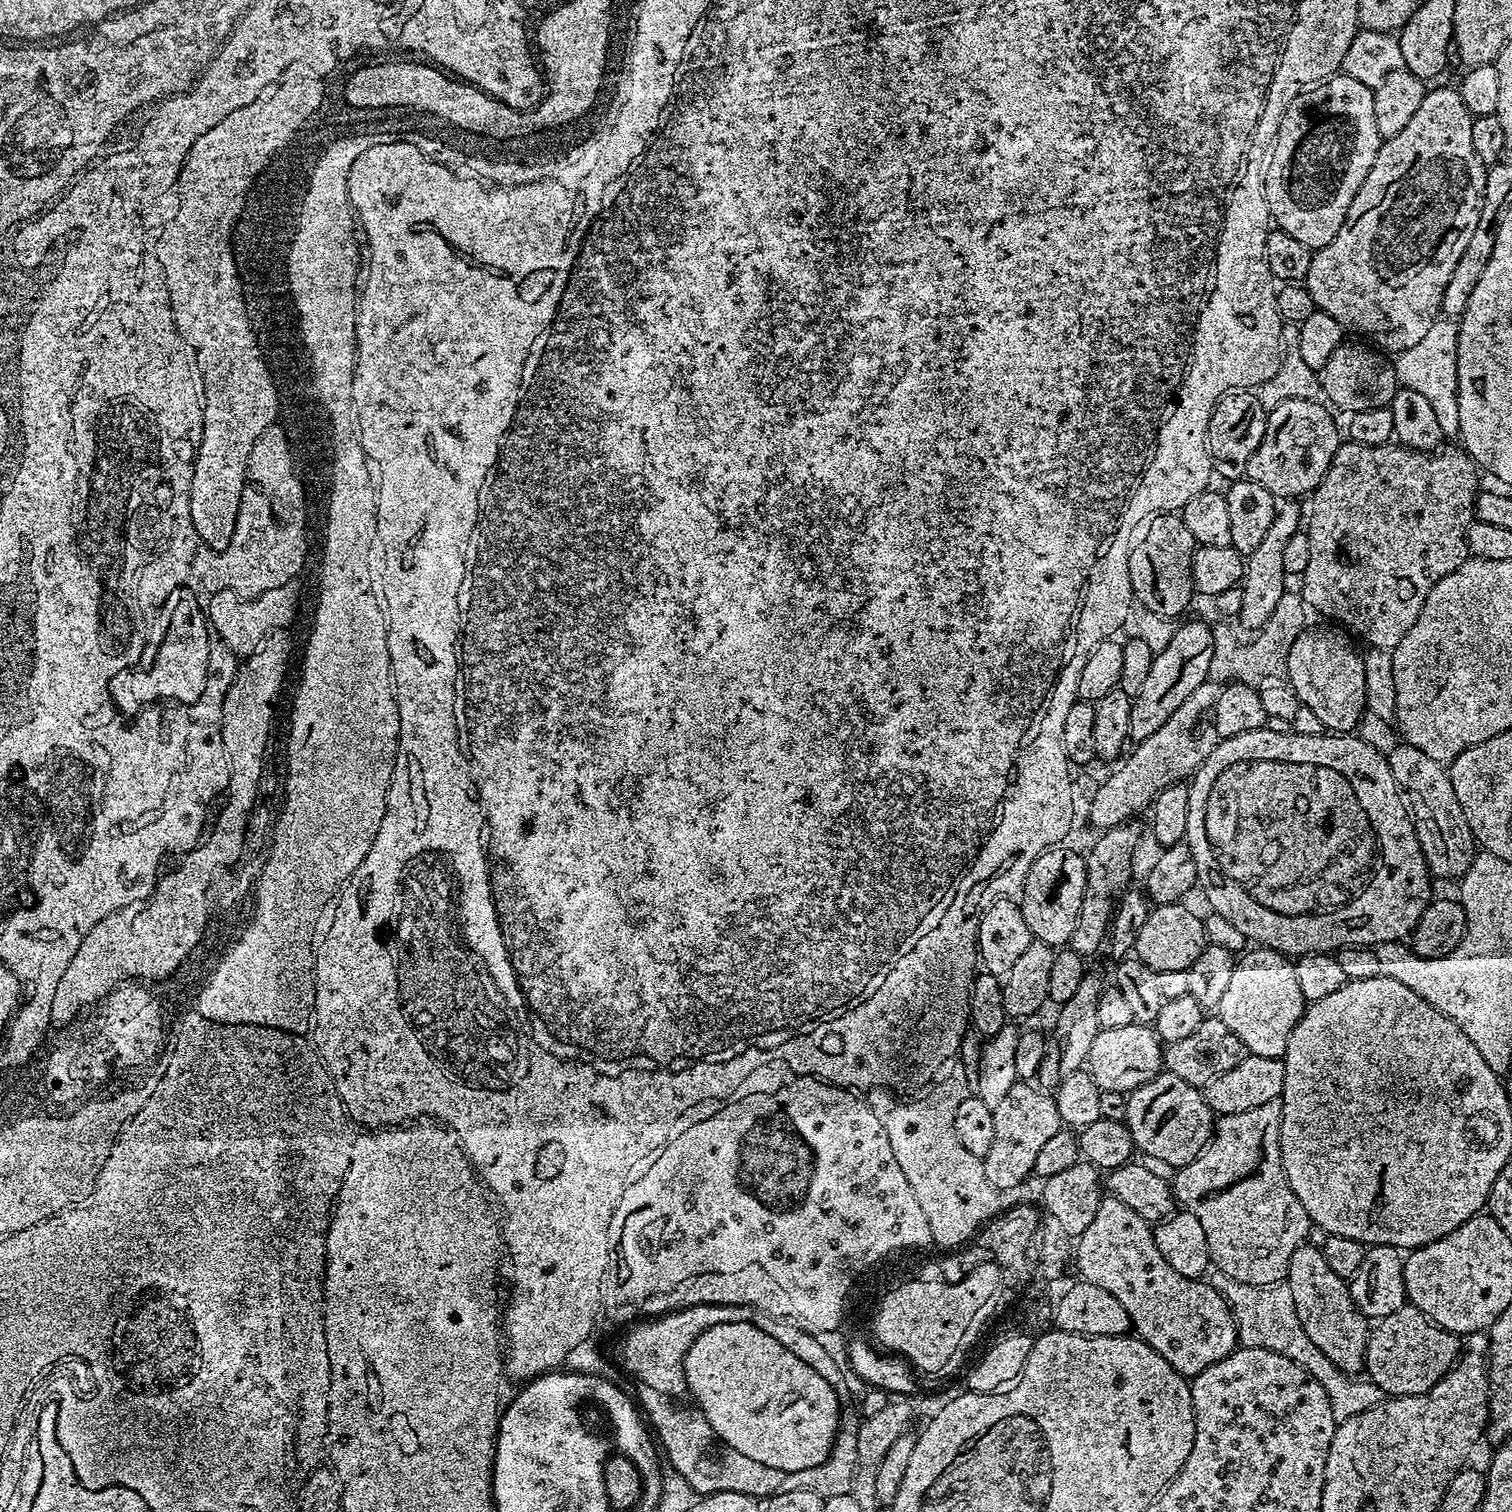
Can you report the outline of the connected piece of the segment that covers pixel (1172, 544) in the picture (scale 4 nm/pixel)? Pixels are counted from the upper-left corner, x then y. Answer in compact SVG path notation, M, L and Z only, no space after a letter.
M1157 514L1142 518L1132 531L1132 542L1128 546L1128 577L1132 587L1135 603L1145 613L1154 616L1176 618L1176 615L1188 604L1188 599L1194 596L1192 587L1192 554L1194 541L1192 535L1184 526L1184 521L1176 514Z

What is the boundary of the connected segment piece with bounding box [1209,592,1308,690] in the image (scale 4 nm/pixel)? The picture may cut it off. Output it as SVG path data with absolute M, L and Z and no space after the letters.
M1285 593L1275 607L1274 614L1267 622L1246 642L1232 640L1230 638L1215 639L1213 641L1212 656L1209 666L1209 677L1219 682L1240 683L1254 689L1260 689L1275 676L1276 668L1280 666L1281 658L1295 635L1307 625L1307 609L1299 593Z

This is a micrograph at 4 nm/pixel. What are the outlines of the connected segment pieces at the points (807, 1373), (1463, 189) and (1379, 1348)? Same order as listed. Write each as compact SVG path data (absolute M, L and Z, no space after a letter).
M748 1322L709 1323L704 1332L694 1338L688 1351L684 1354L684 1370L686 1390L697 1400L693 1401L703 1412L706 1422L716 1431L716 1437L724 1444L729 1444L732 1450L737 1451L738 1454L744 1454L747 1458L752 1458L754 1462L762 1462L762 1466L770 1466L774 1470L782 1470L784 1473L818 1466L831 1456L836 1442L836 1434L841 1424L840 1404L836 1401L835 1390L828 1385L829 1377L825 1373L815 1372L809 1364L802 1362L802 1358L794 1358L794 1354L790 1354L790 1350L786 1350L786 1346L774 1342L774 1338L770 1338L770 1334L762 1334L762 1330L758 1330Z
M1455 87L1425 91L1410 122L1376 151L1376 161L1354 194L1338 234L1325 248L1313 251L1306 277L1313 305L1336 320L1345 333L1353 332L1353 337L1363 338L1385 353L1408 350L1430 330L1450 274L1478 231L1486 168L1471 146L1473 119Z
M1405 1302L1394 1314L1375 1321L1368 1334L1364 1355L1366 1376L1369 1376L1389 1397L1417 1396L1429 1392L1459 1361L1461 1337L1439 1328L1430 1317Z

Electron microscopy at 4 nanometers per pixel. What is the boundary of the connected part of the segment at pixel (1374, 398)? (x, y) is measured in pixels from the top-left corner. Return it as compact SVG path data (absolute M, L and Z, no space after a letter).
M1364 342L1352 343L1356 344L1340 343L1319 370L1318 388L1322 396L1324 392L1323 399L1333 409L1341 408L1345 414L1389 407L1398 387L1395 367L1390 363L1389 357L1375 347Z

